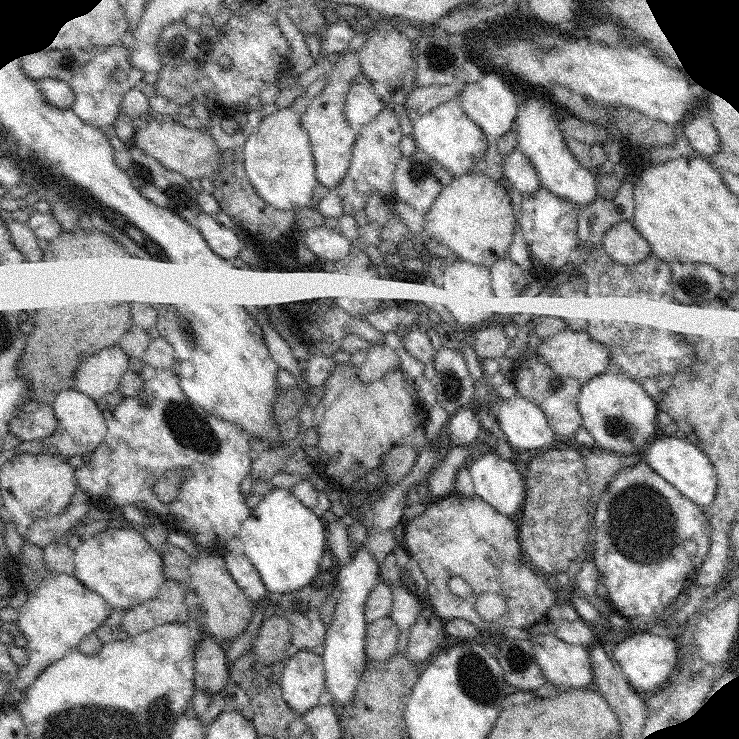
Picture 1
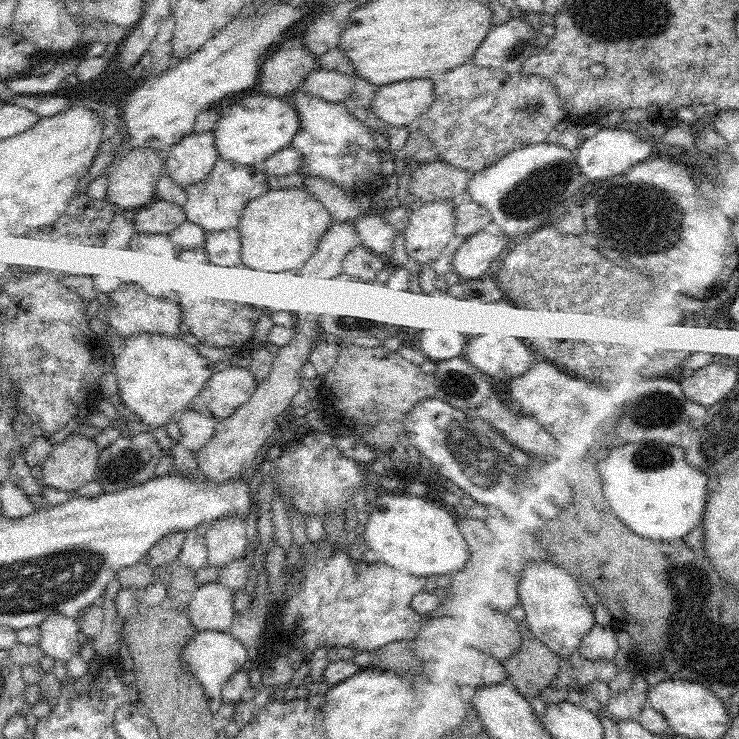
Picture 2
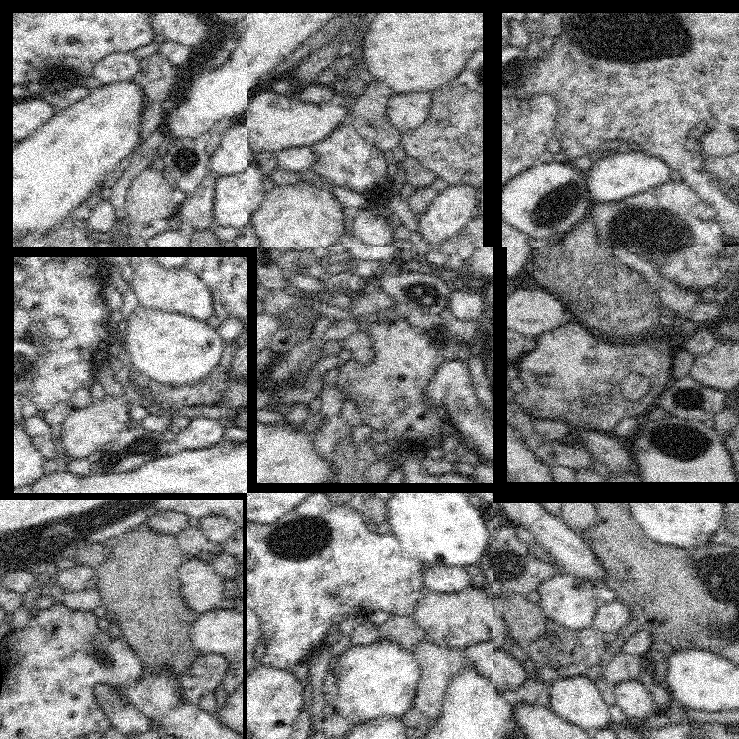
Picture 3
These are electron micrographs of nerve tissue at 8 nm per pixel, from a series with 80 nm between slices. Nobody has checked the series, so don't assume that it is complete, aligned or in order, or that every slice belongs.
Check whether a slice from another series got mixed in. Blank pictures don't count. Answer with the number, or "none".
none

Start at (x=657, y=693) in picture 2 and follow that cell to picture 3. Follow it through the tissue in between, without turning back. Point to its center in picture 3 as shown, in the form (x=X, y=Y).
(x=701, y=680)

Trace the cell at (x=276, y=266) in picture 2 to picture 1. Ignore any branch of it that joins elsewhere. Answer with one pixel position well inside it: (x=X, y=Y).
(x=475, y=218)

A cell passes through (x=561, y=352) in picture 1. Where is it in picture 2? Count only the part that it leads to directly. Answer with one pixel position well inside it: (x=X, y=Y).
(x=430, y=232)

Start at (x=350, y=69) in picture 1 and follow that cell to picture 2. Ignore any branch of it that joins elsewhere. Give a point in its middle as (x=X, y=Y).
(x=134, y=311)

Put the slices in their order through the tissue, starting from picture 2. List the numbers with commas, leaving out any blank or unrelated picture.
2, 3, 1

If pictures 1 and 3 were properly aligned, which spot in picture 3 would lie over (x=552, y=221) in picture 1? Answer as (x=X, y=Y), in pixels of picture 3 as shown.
(x=352, y=153)

